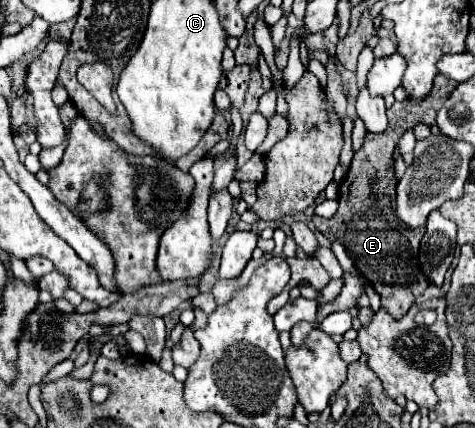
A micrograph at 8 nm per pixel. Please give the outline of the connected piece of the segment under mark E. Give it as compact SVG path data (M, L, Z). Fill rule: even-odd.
M438 75L434 79L434 89L430 97L422 105L412 105L408 101L394 103L388 109L388 129L382 135L366 133L364 147L354 153L354 161L338 187L338 211L330 217L312 217L314 227L326 235L330 241L338 241L344 245L348 257L354 261L358 271L372 283L372 287L382 297L382 307L400 319L408 313L418 295L430 285L426 275L422 275L418 267L418 249L420 239L424 235L424 227L410 229L400 219L396 219L396 177L394 177L394 161L392 153L398 145L398 139L404 131L422 123L420 119L428 117L428 127L436 123L436 113L450 97L458 83L446 79L446 75Z

